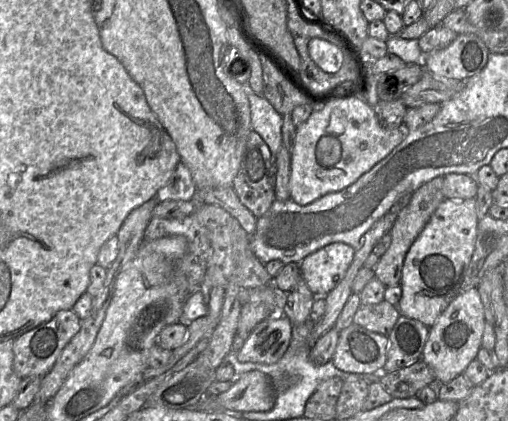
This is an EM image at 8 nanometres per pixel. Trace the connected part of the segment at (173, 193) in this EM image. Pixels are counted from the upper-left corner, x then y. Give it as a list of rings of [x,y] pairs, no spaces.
[[[180,162],[168,183],[159,189],[154,196],[157,203],[170,200],[196,200],[197,187],[193,181],[189,168]]]

